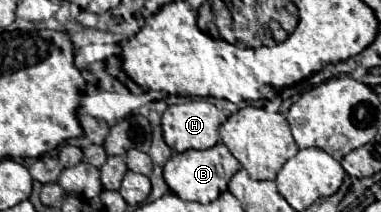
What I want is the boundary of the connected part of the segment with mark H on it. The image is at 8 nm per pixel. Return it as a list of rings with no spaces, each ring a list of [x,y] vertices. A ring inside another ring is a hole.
[[[209,101],[169,105],[163,113],[165,143],[183,153],[187,149],[209,149],[219,143],[219,125],[227,115]]]

